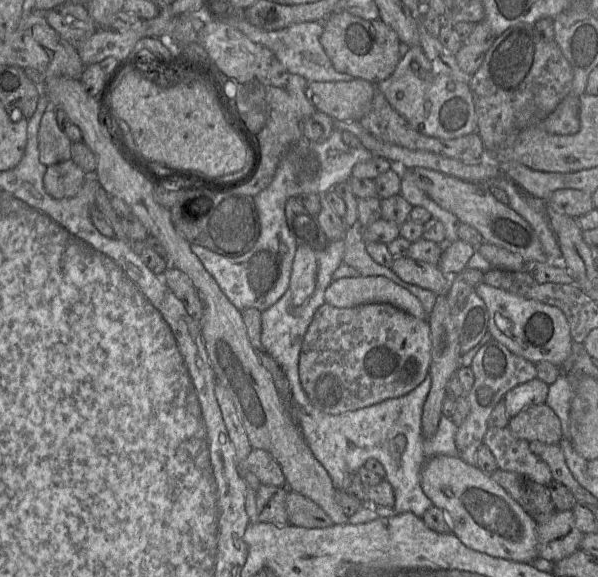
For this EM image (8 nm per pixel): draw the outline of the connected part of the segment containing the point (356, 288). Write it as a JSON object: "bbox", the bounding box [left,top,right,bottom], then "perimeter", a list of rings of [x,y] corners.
{"bbox":[325,276,428,319],"perimeter":[[[385,276],[344,277],[325,290],[325,302],[338,308],[369,303],[389,303],[419,319],[428,319],[421,301],[409,290]]]}

